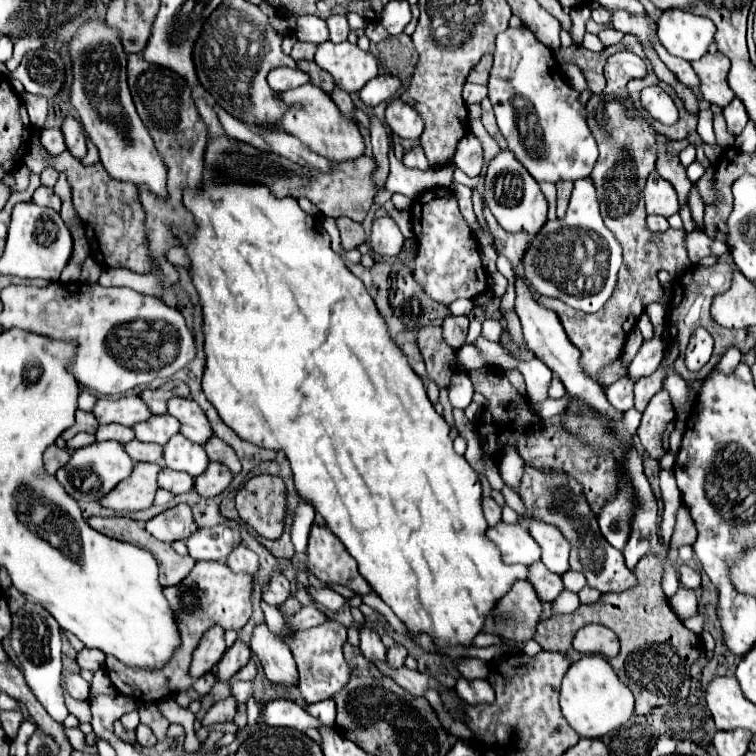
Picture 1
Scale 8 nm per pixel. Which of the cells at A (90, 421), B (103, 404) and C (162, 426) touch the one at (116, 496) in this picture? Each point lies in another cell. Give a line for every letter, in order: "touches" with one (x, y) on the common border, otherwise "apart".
A: apart
B: apart
C: apart

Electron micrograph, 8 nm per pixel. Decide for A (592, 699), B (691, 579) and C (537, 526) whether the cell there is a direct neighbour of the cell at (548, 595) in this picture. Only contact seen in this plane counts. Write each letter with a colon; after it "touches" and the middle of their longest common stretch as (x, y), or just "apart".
A: apart
B: apart
C: touches (549, 569)

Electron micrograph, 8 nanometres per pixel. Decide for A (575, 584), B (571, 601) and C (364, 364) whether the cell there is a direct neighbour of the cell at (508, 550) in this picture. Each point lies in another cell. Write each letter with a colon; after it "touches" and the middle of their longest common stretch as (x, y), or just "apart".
A: apart
B: apart
C: touches (501, 552)

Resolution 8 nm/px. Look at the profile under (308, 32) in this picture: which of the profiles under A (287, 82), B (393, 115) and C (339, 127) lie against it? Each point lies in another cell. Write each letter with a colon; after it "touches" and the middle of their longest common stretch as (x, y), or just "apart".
A: apart
B: apart
C: apart

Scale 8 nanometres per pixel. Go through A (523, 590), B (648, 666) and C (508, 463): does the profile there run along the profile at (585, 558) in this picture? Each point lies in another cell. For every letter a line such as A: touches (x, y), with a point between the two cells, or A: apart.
A: apart
B: touches (625, 589)
C: touches (521, 478)

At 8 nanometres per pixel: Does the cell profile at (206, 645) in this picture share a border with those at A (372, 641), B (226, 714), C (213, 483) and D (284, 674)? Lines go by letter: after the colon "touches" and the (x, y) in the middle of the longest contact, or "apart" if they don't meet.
A: apart
B: apart
C: apart
D: apart

